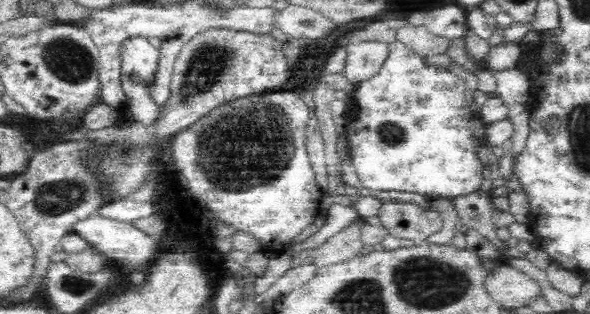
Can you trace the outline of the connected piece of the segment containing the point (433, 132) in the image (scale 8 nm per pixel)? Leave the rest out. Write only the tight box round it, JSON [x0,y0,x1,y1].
[345,41,484,199]

